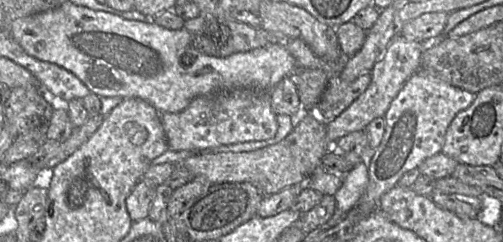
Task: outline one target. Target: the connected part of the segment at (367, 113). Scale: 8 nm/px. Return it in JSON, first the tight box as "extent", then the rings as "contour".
{"extent":[325,34,423,144],"contour":[[[398,34],[389,44],[384,56],[373,66],[370,71],[371,82],[366,90],[356,98],[350,106],[340,113],[334,120],[325,123],[329,143],[334,144],[341,137],[359,130],[377,117],[384,117],[391,102],[398,95],[407,80],[420,69],[423,53],[423,44],[407,39]]]}

